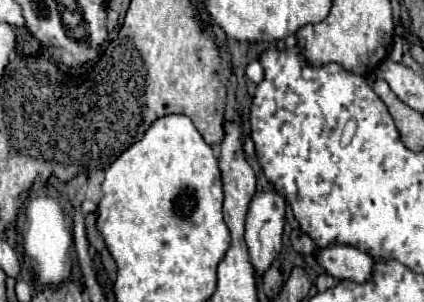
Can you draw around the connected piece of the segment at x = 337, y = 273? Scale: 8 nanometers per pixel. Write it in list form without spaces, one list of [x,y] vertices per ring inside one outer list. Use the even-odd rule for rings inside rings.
[[[332,245],[316,251],[318,263],[336,279],[364,283],[370,279],[374,259],[350,245]]]

